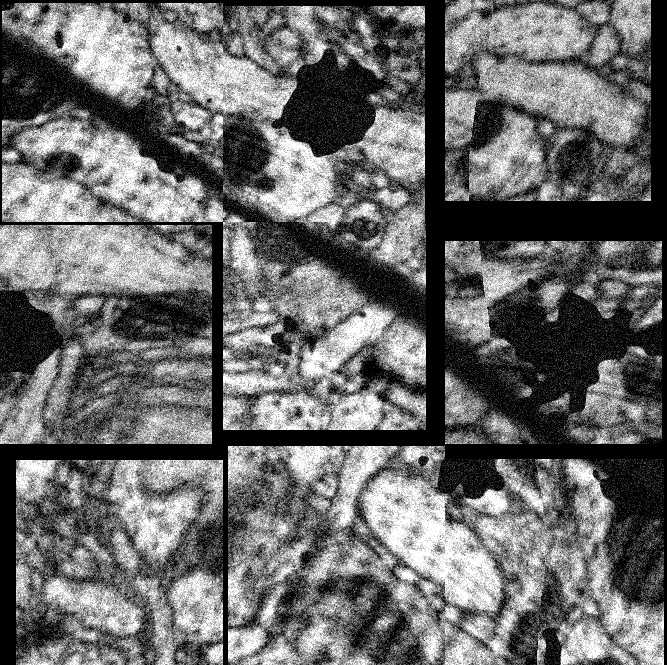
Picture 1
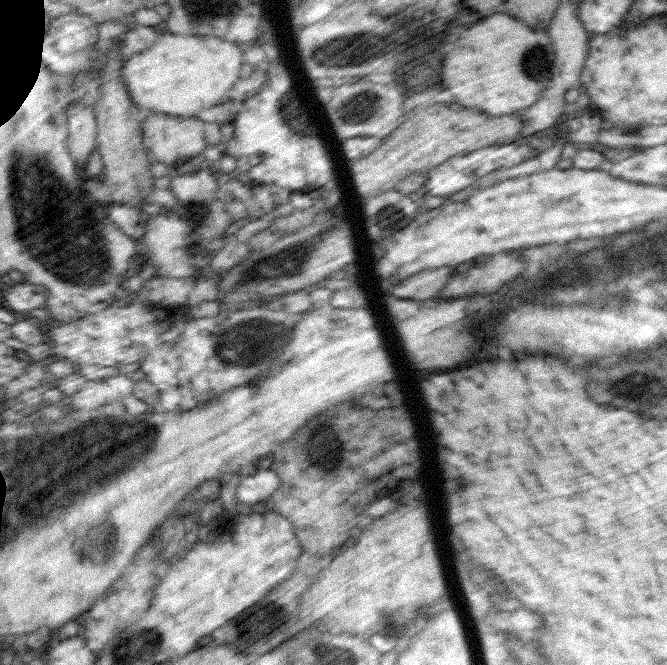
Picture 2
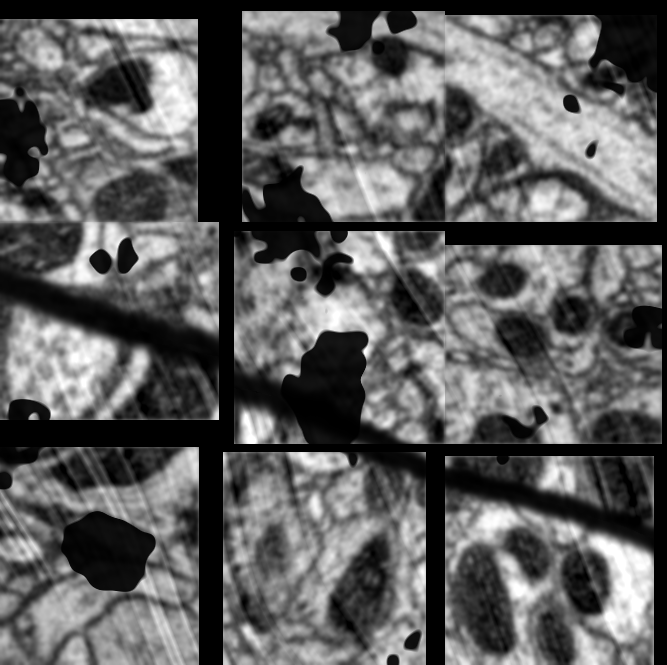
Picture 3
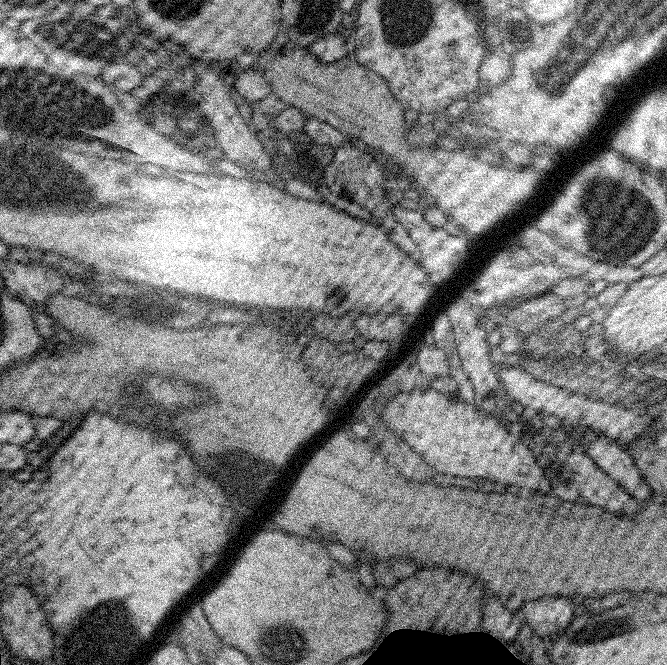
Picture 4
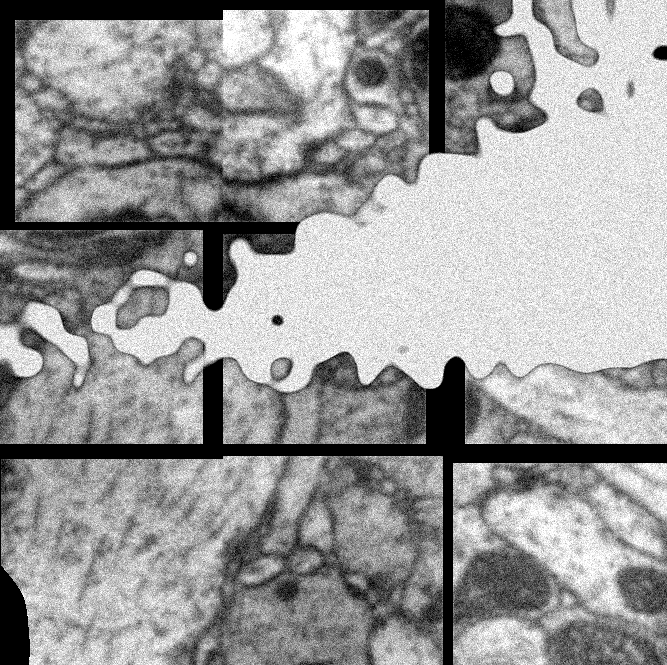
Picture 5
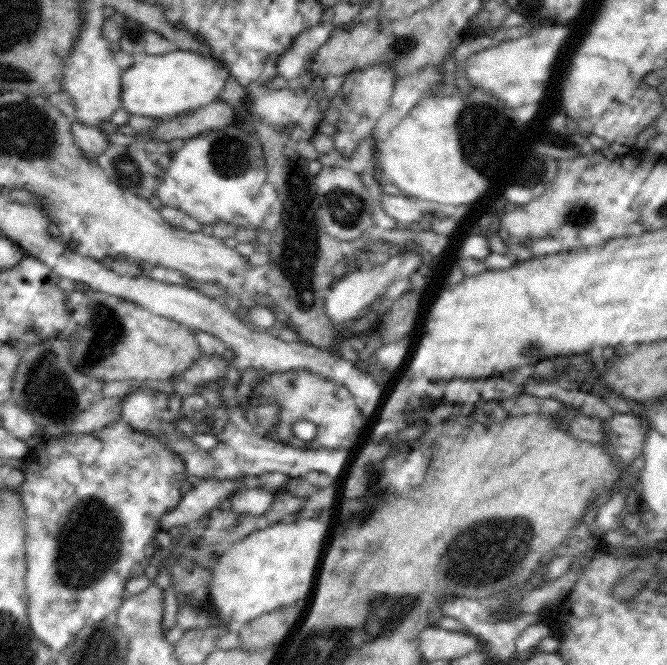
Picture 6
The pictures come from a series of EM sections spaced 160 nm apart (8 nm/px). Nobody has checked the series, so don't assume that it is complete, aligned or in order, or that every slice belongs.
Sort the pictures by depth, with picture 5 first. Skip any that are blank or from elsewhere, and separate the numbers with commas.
5, 2, 4, 6, 1, 3

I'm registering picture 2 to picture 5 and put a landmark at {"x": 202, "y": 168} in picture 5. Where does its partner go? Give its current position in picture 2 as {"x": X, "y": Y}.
{"x": 563, "y": 181}

